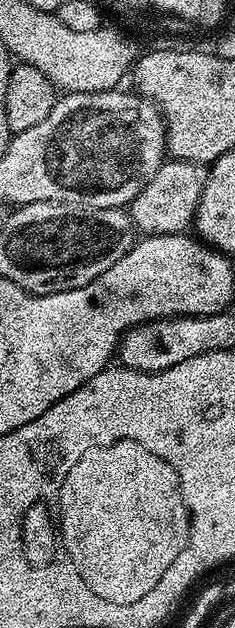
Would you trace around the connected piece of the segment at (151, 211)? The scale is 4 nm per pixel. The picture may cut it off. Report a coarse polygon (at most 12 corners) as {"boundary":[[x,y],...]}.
{"boundary":[[165,160],[130,206],[140,235],[185,232],[208,169]]}

